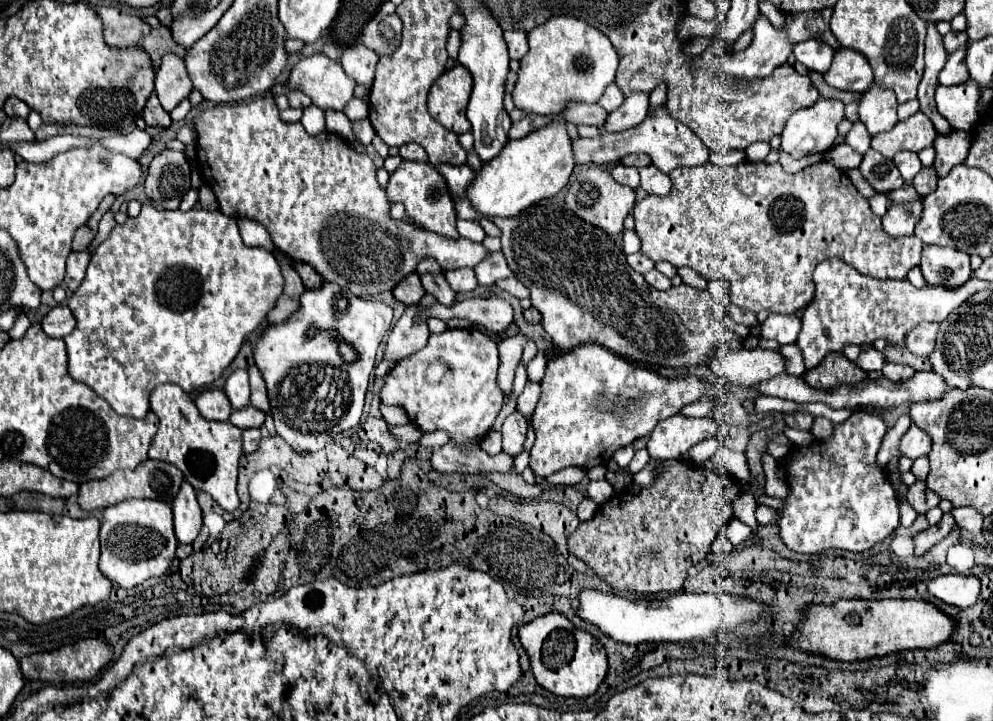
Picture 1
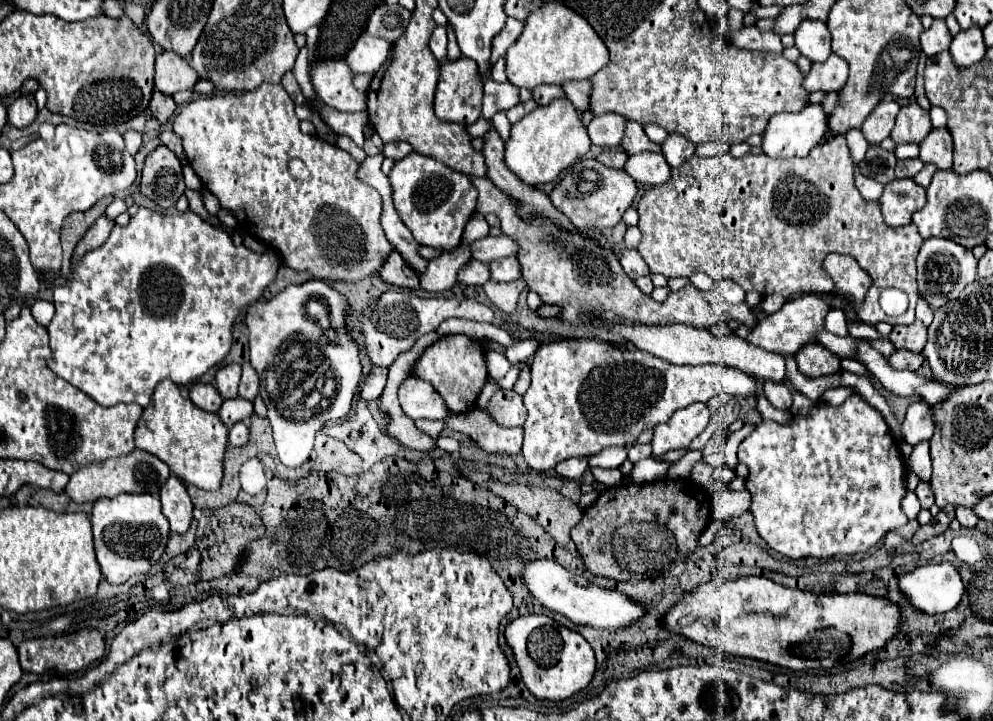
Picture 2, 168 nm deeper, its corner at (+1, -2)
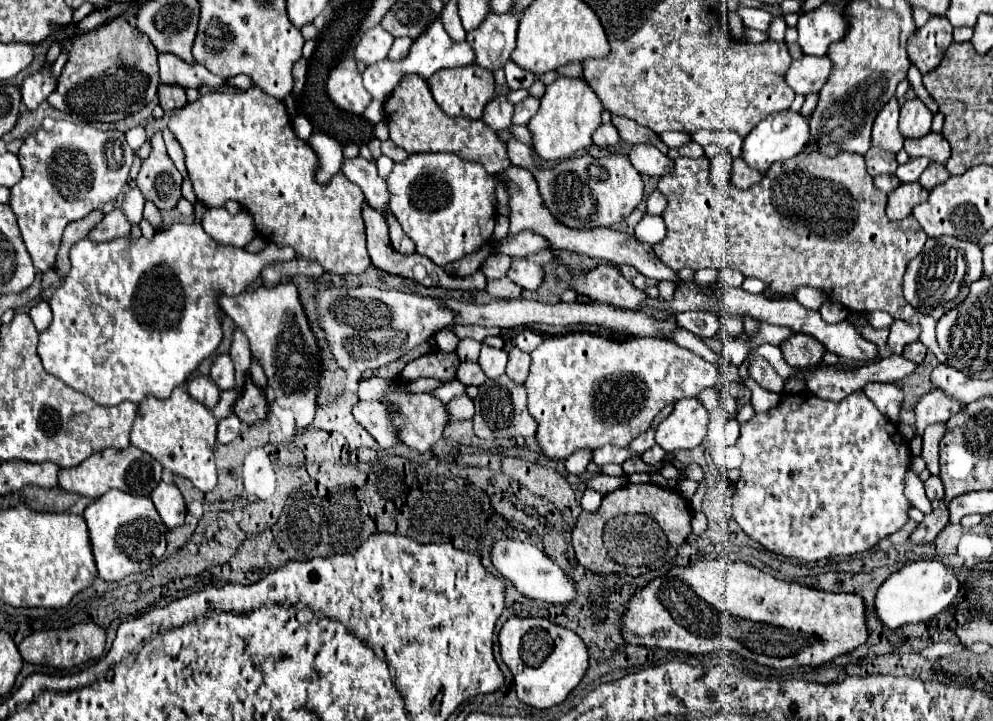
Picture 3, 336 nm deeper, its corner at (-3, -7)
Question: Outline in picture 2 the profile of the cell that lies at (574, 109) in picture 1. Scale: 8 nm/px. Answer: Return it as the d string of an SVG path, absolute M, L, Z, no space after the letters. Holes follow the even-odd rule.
M536 87L536 91L532 91L532 97L538 105L548 105L554 99L566 99L566 93L562 87Z

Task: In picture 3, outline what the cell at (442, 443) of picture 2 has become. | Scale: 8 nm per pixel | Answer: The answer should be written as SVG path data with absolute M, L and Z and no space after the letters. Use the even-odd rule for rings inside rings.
M396 380L396 384L400 386L396 392L390 392L382 404L392 412L390 414L390 422L392 426L398 430L398 440L404 442L408 448L418 450L418 452L428 452L440 438L448 424L449 415L446 410L446 404L442 404L432 392L406 392L404 386L408 384L406 380Z

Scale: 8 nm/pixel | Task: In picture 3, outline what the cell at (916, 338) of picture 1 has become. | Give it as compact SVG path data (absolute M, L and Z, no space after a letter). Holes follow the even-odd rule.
M896 320L890 326L890 336L888 336L888 346L894 354L900 354L904 350L906 344L910 344L912 340L918 340L920 334L920 326L908 324L904 320Z

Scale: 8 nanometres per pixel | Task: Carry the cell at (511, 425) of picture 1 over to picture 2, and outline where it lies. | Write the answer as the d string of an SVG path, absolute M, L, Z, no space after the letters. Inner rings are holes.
M498 391L490 401L490 413L494 413L494 421L502 427L524 427L528 417L522 397L514 391Z

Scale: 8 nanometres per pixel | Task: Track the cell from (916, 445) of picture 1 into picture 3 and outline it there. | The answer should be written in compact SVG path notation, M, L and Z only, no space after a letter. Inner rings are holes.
M934 388L924 398L920 398L920 402L916 404L916 412L914 414L916 414L918 434L922 434L928 424L948 422L948 418L952 418L962 406L964 404L958 398Z

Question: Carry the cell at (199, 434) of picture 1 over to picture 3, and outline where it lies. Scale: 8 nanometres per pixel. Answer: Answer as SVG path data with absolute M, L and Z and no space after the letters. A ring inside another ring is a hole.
M184 386L174 388L168 400L146 396L138 404L138 412L130 430L130 444L148 452L166 470L192 480L192 484L202 492L210 492L216 486L218 476L212 452L216 444L216 418L212 416L212 410L188 396Z

